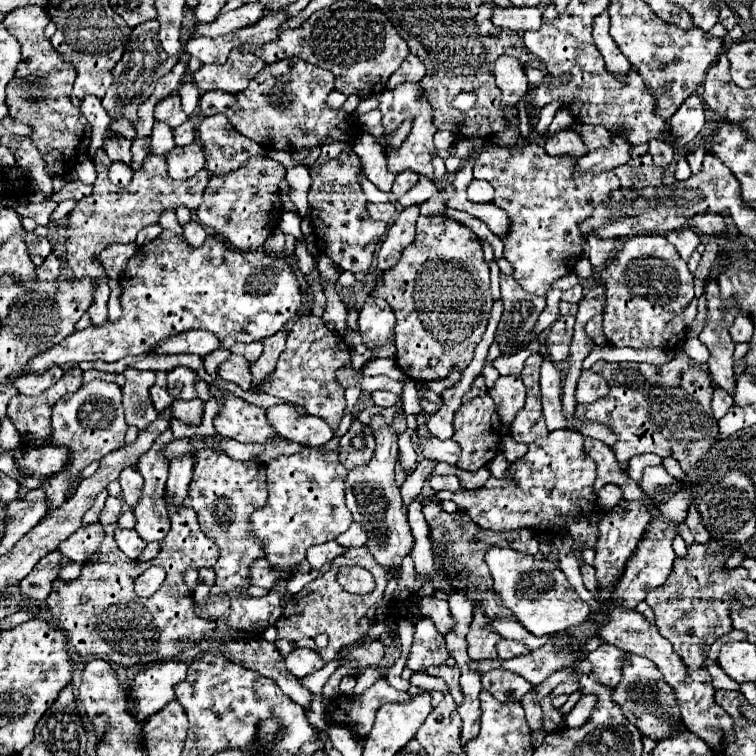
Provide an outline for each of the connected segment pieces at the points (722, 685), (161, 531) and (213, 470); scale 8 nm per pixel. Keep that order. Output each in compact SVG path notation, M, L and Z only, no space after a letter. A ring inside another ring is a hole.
M713 664L707 667L708 672L712 677L712 685L715 690L736 690L740 689L741 684L732 680L726 673L718 666L718 664Z
M168 428L160 436L160 440L156 440L152 452L146 452L136 464L138 472L144 478L144 486L142 486L142 496L132 512L136 516L136 532L146 542L162 540L170 530L170 516L164 502L168 464L160 460L160 444L164 444L164 440L173 439L172 430Z
M200 448L194 456L194 476L190 482L186 506L194 508L198 514L198 522L202 532L220 548L218 562L214 566L216 584L232 590L236 586L248 586L246 574L250 564L264 556L264 550L252 536L248 536L248 520L252 510L262 508L266 504L268 488L266 480L260 480L260 474L254 474L254 466L250 462L232 460L226 452L218 448Z

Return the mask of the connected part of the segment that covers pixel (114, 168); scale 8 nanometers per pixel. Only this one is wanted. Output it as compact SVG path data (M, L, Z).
M114 162L110 166L108 176L110 176L112 184L116 184L116 186L128 186L130 180L132 180L132 168L126 166L126 164L122 164L122 162Z

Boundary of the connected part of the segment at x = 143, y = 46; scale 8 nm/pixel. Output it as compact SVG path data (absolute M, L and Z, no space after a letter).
M149 20L136 26L132 30L132 36L126 44L126 50L120 58L120 62L114 66L112 70L112 76L114 76L114 82L110 84L106 96L102 98L102 106L106 108L108 116L112 120L128 120L134 128L138 126L140 122L140 116L138 116L138 106L152 94L152 88L156 86L156 82L168 74L174 64L179 61L177 56L168 56L162 46L160 46L160 40L158 40L158 20Z

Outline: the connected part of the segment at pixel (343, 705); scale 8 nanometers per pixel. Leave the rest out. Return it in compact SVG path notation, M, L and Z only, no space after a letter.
M380 678L362 696L332 698L328 708L328 722L354 726L356 736L368 736L374 724L376 710L386 702L404 702L404 700L410 700L408 692L398 692L386 682L386 678Z

